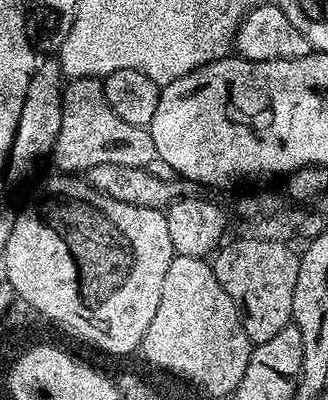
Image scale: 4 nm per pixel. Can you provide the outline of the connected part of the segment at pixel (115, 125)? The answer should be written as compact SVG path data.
M74 77L64 86L61 94L63 103L63 127L59 127L59 139L51 161L58 165L65 175L85 175L91 167L102 163L115 163L122 167L147 169L148 164L157 158L155 139L151 139L148 128L135 127L126 123L111 111L111 103L105 98L104 84L96 77Z

